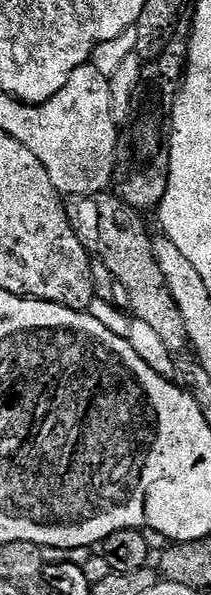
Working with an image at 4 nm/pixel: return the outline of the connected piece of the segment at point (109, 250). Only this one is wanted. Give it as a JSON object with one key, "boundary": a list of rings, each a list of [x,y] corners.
{"boundary":[[[110,191],[68,199],[65,207],[79,241],[96,261],[103,261],[109,268],[118,287],[124,293],[127,291],[127,300],[135,311],[134,319],[149,322],[149,327],[169,346],[172,354],[182,353],[187,344],[187,331],[181,322],[181,310],[177,310],[177,302],[173,302],[165,274],[161,274],[161,266],[153,254],[153,236],[147,233],[144,213]]]}

